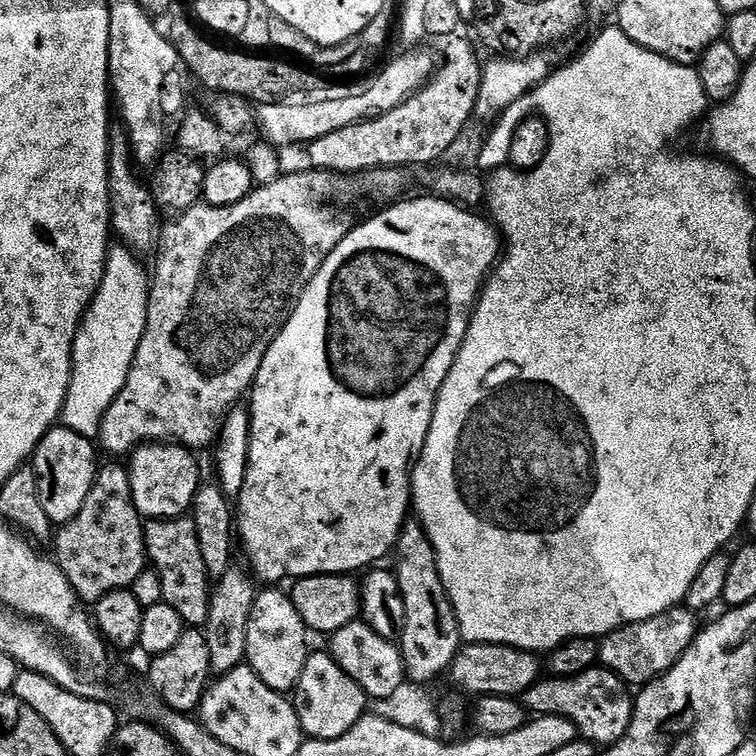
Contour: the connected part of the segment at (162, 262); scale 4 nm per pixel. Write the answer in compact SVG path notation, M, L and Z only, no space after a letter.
M307 171L281 175L262 191L254 190L242 202L226 207L200 202L163 227L154 258L156 270L150 280L146 330L126 386L100 424L102 450L126 456L145 442L171 442L197 450L204 440L219 437L225 416L251 391L266 350L270 350L306 290L309 277L292 280L291 268L296 260L308 260L312 270L321 267L324 257L344 236L345 225L336 221L327 204L332 199L372 198L372 188L360 188L360 174Z

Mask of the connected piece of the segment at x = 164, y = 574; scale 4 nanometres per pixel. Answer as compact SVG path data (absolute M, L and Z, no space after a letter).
M192 518L148 520L144 525L144 550L151 567L161 578L163 603L170 606L180 604L180 596L184 596L184 592L192 592L192 600L196 600L196 604L209 599L210 581L199 546L199 532Z

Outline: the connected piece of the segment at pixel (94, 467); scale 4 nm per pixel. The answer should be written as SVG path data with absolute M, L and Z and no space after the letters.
M63 424L55 425L44 435L32 455L32 469L37 478L39 502L53 525L63 526L77 516L89 497L100 469L95 443L70 430Z

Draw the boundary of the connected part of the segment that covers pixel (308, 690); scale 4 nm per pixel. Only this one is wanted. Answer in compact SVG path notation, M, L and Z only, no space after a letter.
M320 650L313 651L305 663L300 681L294 689L294 703L305 737L328 740L340 738L350 731L365 716L370 698L360 689L358 682L354 682L354 678L350 678L350 674L346 674L338 662L334 662L327 651Z

